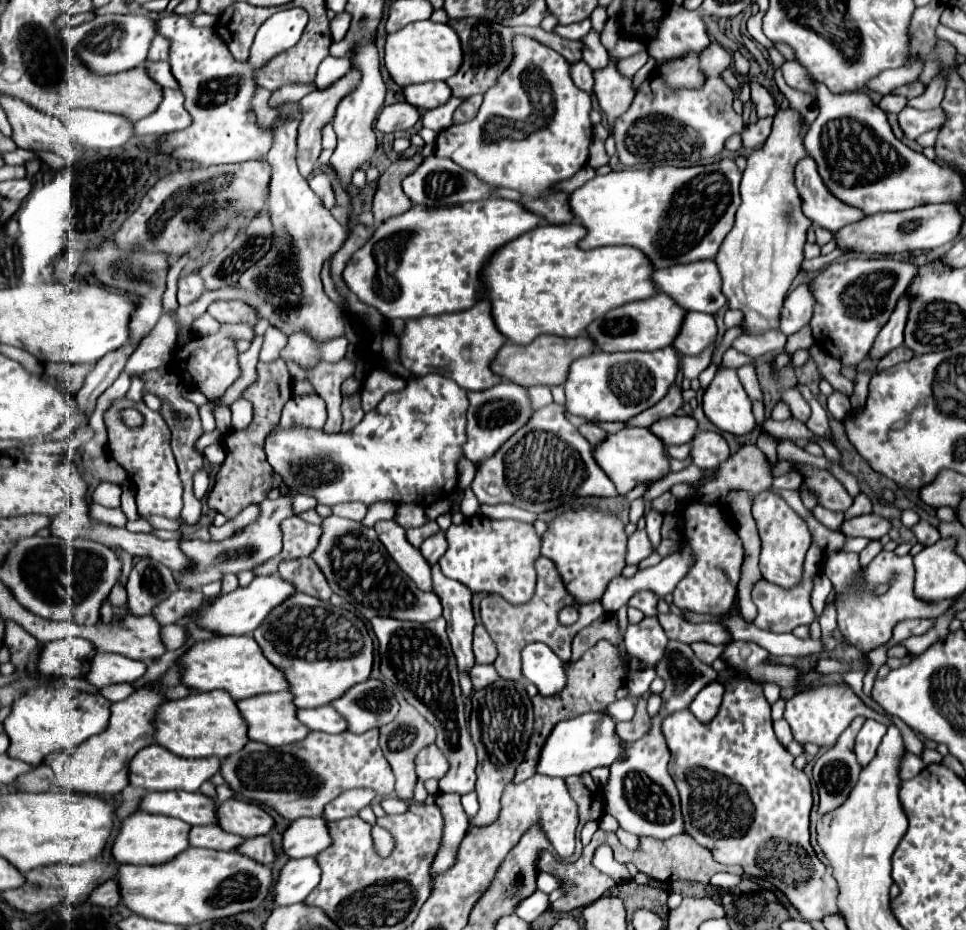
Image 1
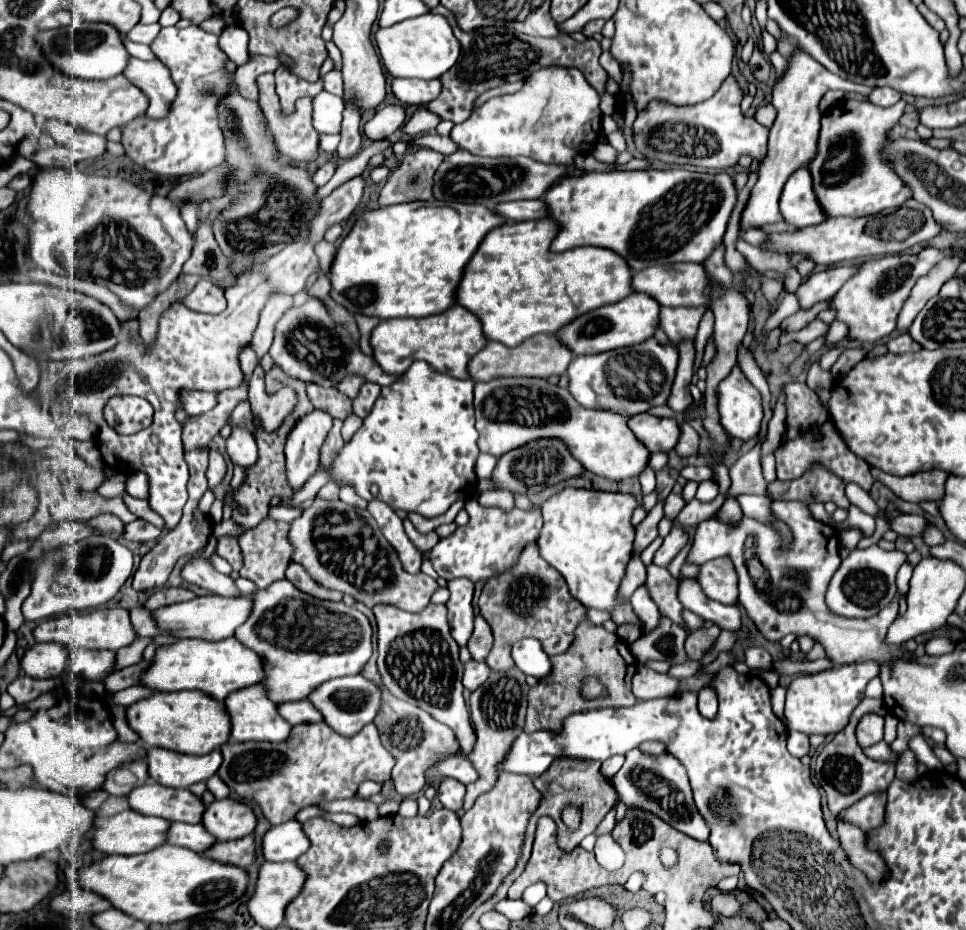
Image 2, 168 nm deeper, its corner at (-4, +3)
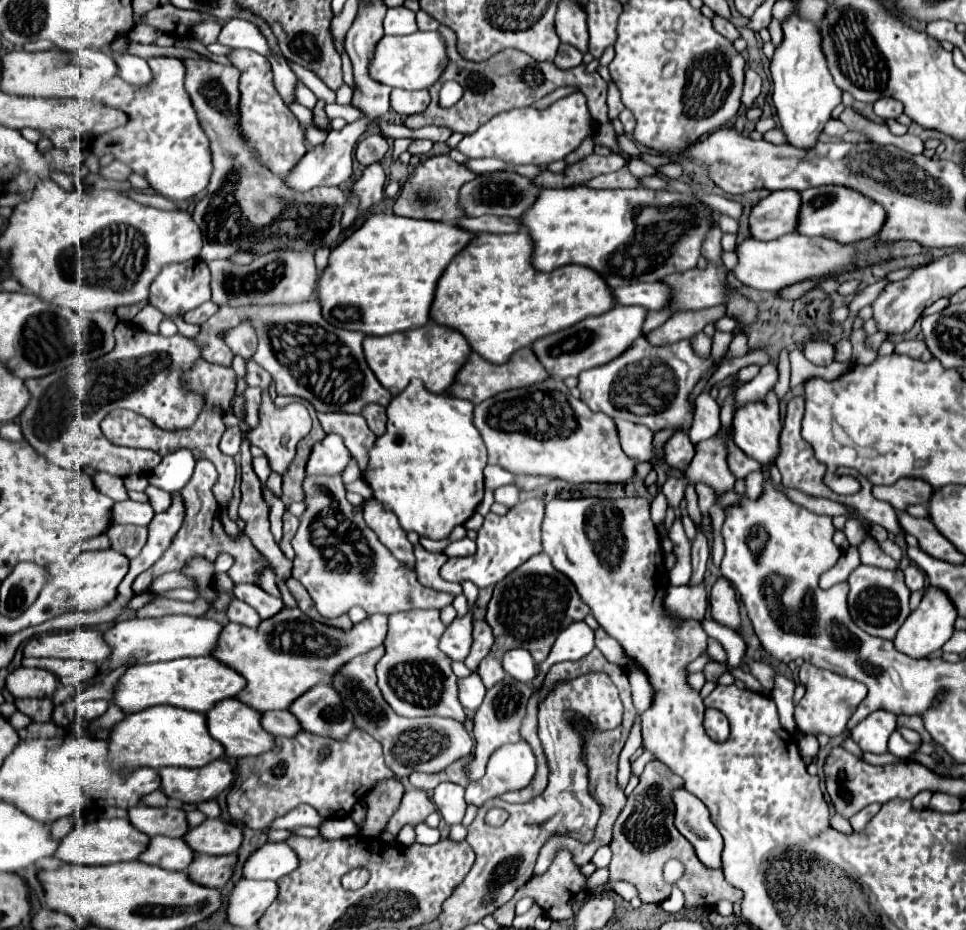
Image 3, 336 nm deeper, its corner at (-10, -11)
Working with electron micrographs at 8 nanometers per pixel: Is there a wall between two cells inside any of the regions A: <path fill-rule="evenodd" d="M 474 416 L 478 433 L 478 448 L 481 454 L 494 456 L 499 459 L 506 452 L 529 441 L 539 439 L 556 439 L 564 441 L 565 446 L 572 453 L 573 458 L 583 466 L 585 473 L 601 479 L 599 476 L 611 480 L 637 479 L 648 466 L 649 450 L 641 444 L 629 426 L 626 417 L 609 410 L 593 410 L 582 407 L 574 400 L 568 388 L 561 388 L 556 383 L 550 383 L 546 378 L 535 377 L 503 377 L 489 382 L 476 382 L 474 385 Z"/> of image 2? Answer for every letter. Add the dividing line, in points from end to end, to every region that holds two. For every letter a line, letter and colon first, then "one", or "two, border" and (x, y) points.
A: one

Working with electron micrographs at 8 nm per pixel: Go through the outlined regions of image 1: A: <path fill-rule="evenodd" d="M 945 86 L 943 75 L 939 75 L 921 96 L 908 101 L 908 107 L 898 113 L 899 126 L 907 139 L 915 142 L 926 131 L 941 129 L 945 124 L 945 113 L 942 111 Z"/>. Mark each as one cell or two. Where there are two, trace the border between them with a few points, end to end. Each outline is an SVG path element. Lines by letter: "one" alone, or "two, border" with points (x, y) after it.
A: two, border (908, 106), (913, 106), (920, 110), (941, 108)

